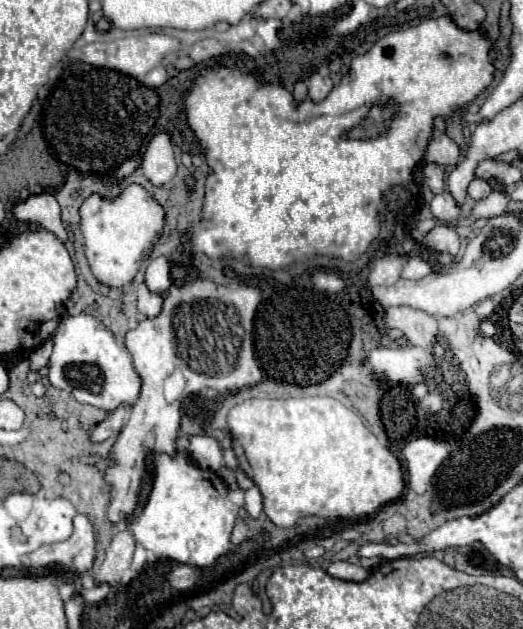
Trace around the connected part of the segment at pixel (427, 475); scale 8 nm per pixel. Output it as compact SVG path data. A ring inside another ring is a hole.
M423 435L410 440L402 450L408 472L408 488L424 494L426 486L431 482L429 491L433 492L432 476L436 474L442 460L449 455L449 450L448 442L434 437Z

